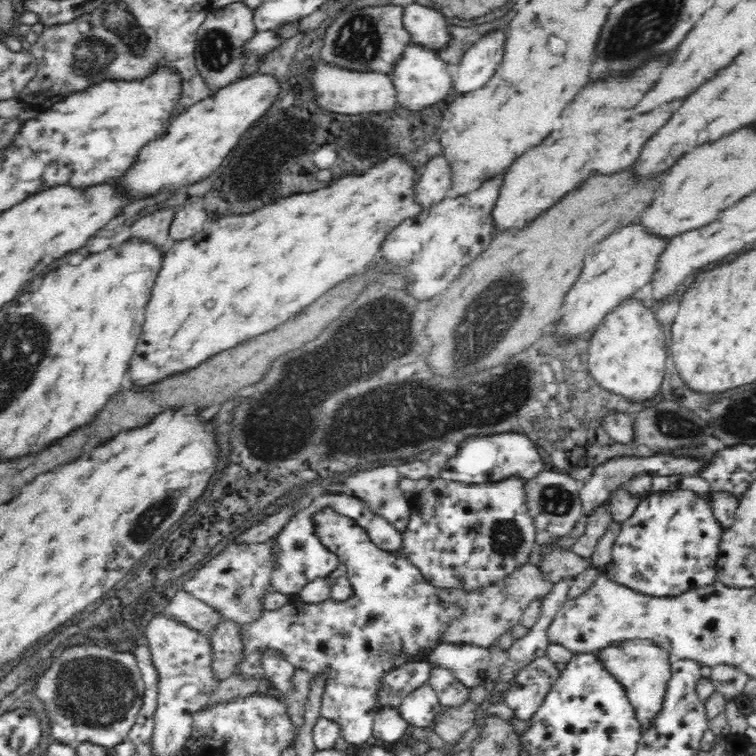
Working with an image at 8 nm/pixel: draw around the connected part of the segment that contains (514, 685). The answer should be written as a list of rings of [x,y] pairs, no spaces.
[[[546,655],[528,660],[510,674],[508,681],[498,684],[497,696],[522,720],[528,720],[561,676],[556,663]]]

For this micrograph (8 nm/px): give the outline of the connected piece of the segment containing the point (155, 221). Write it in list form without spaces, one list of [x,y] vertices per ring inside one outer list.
[[[162,206],[158,210],[160,212],[154,212],[150,216],[140,218],[138,222],[134,222],[130,226],[130,232],[132,232],[130,236],[132,238],[136,236],[138,240],[142,240],[146,244],[156,246],[160,250],[158,253],[163,254],[162,250],[164,250],[164,243],[168,239],[168,228],[175,209]]]

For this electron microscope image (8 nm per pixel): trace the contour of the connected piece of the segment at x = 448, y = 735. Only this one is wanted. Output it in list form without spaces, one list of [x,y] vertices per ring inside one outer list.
[[[468,695],[460,704],[443,706],[442,714],[437,716],[432,727],[447,743],[454,742],[474,722],[478,708]]]

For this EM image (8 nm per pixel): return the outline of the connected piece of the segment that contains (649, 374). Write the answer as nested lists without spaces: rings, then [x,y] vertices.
[[[638,297],[626,299],[614,311],[606,315],[596,332],[589,338],[587,365],[592,378],[604,390],[624,396],[626,400],[644,402],[654,400],[664,380],[666,366],[666,338],[662,326],[654,320],[654,314],[644,308]]]

